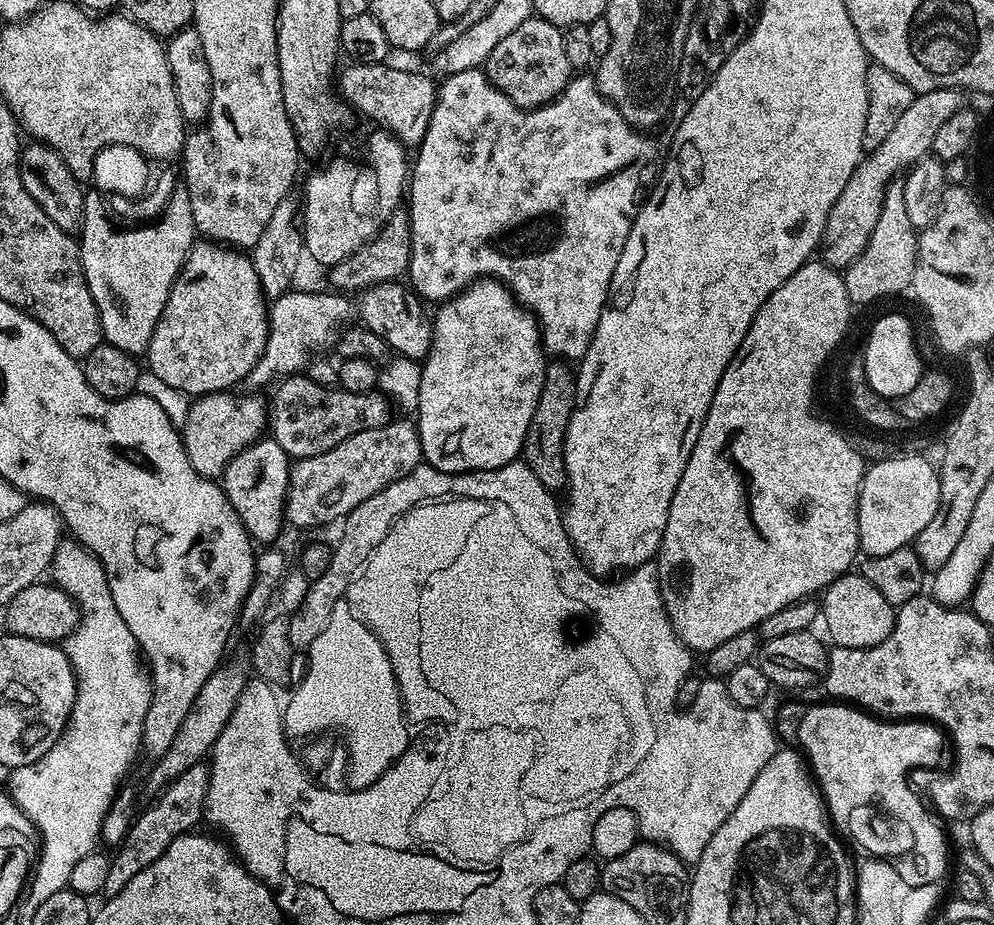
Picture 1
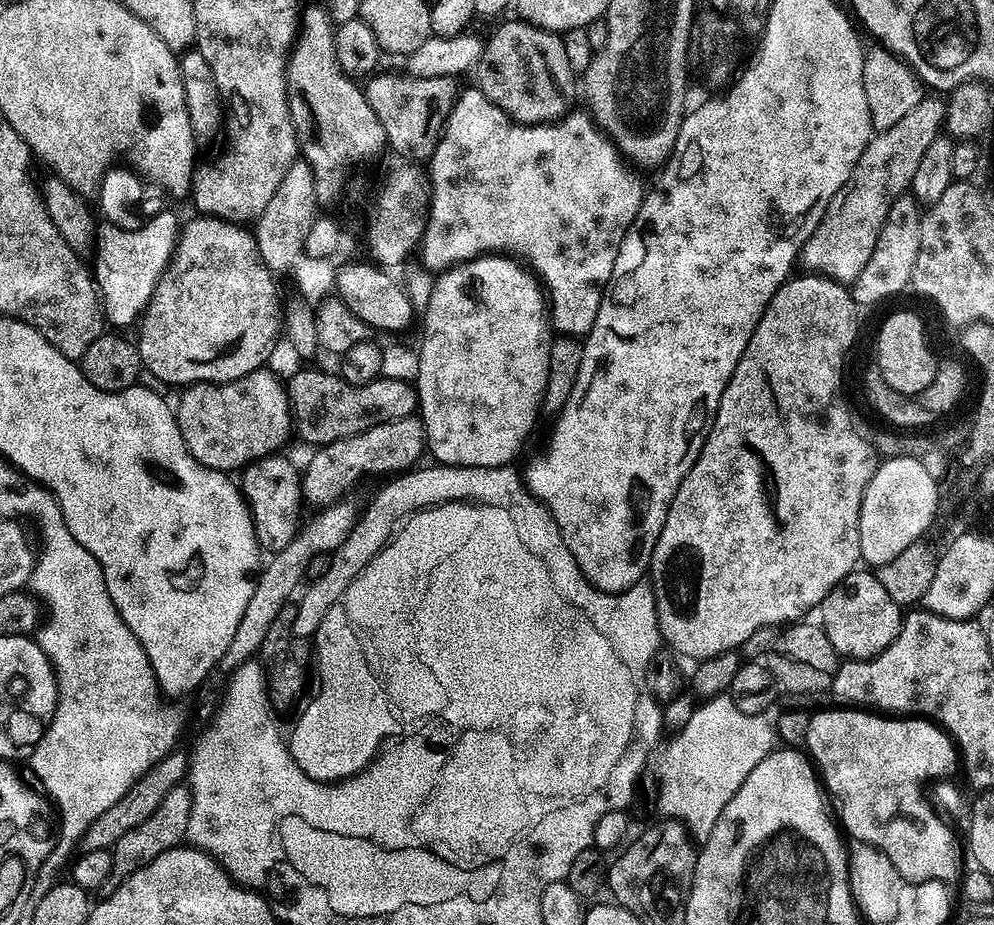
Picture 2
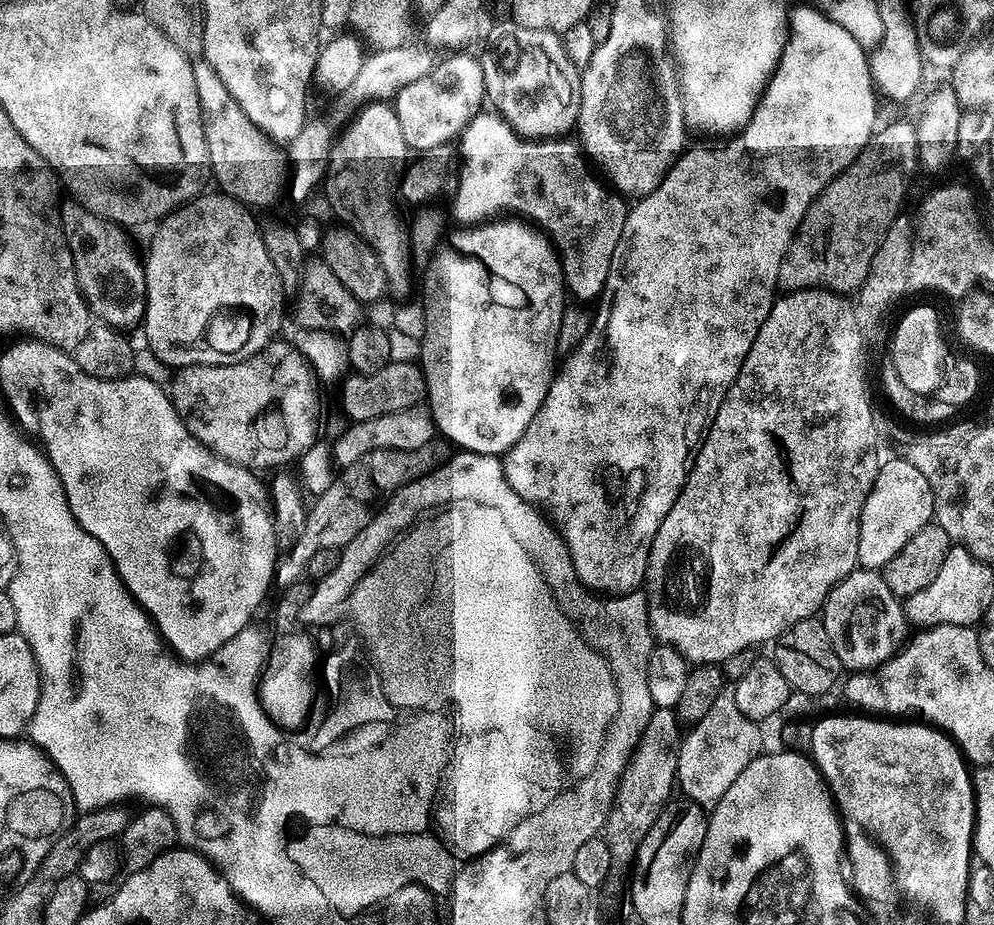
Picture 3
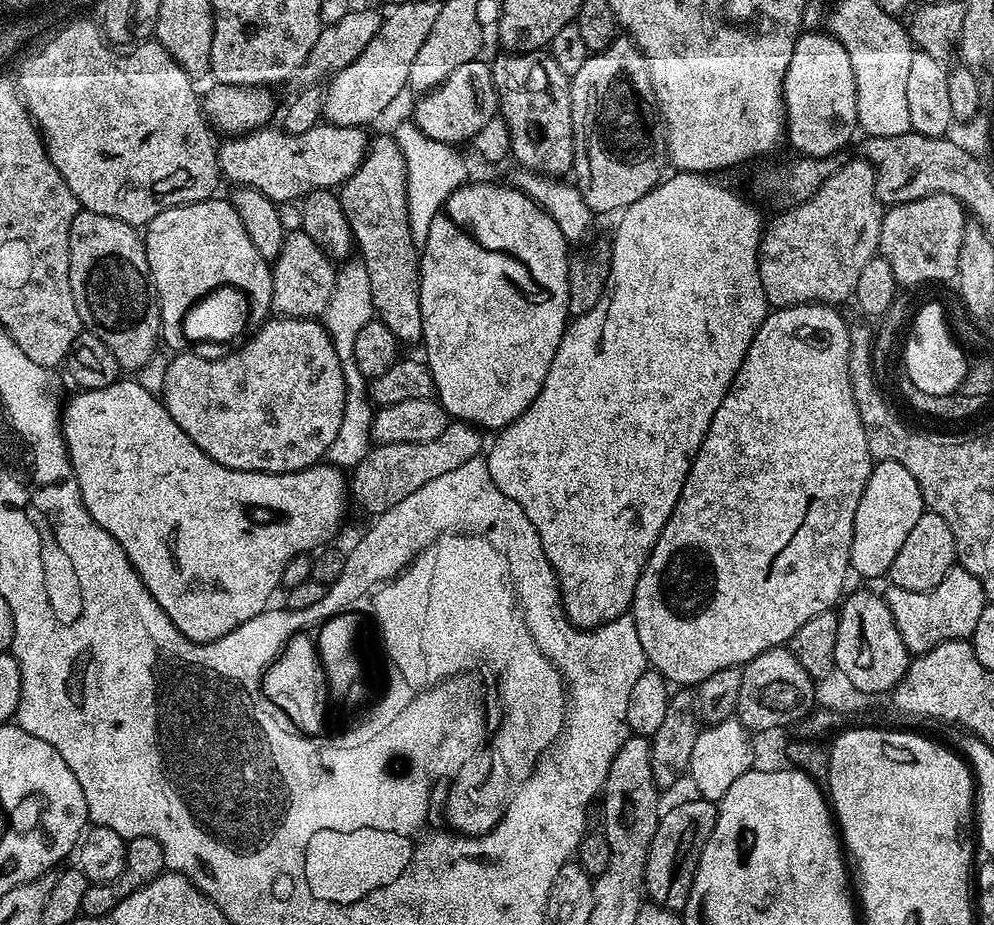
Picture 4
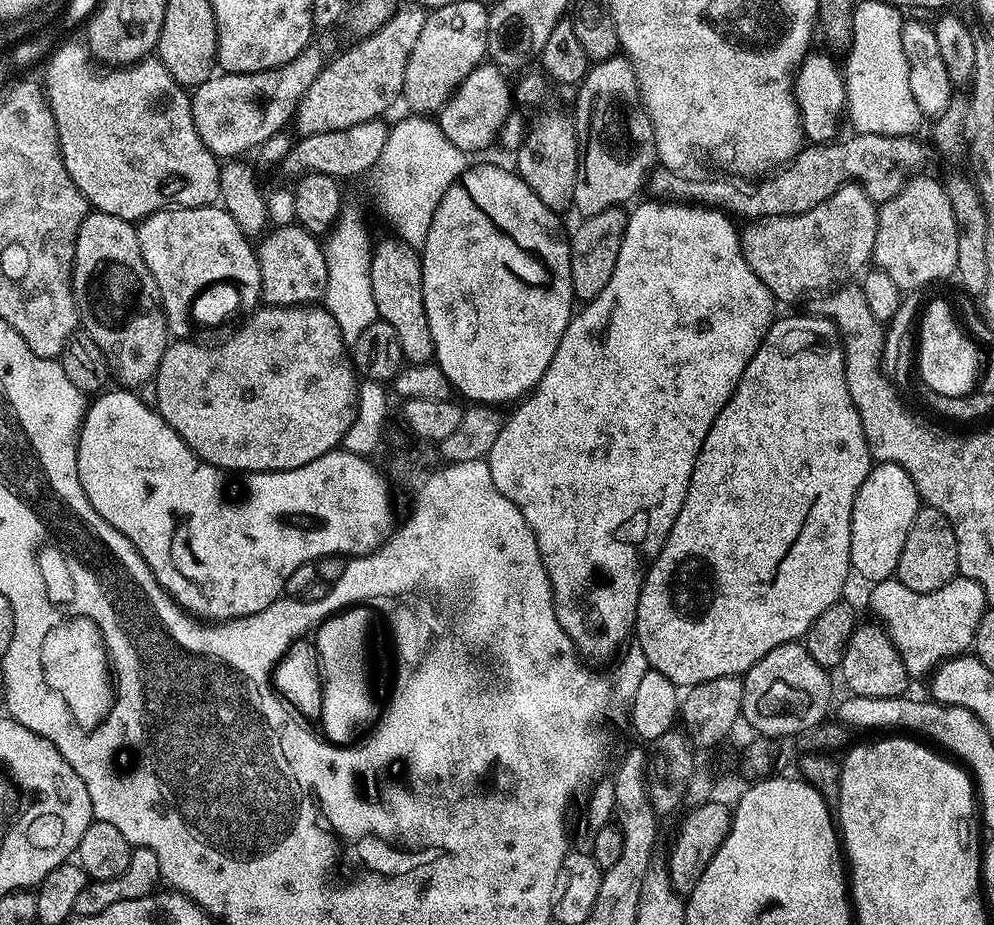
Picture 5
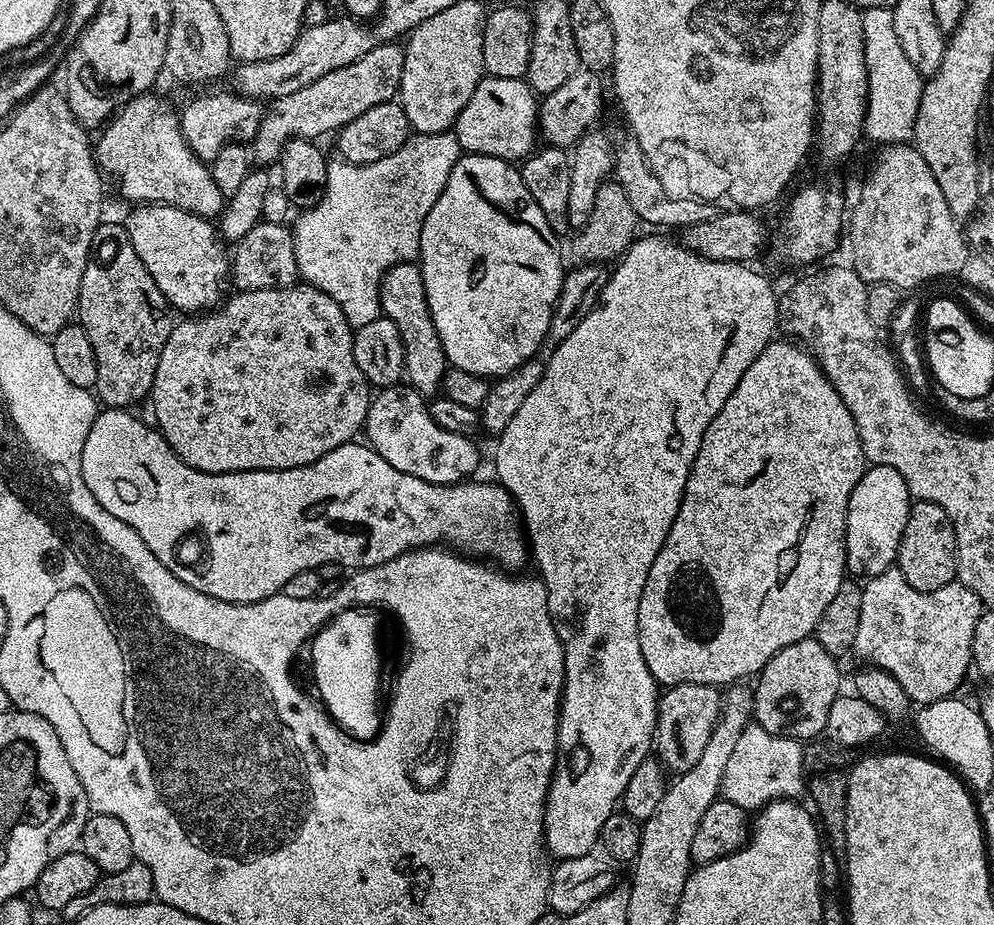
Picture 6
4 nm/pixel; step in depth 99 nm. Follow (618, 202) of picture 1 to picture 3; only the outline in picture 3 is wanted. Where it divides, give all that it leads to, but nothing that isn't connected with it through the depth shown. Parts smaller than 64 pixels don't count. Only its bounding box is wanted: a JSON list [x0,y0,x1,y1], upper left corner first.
[452,110,625,301]

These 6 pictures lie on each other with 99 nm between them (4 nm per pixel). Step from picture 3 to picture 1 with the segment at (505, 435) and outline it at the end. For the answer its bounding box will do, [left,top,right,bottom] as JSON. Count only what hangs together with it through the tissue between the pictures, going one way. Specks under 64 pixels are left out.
[414,278,546,472]

